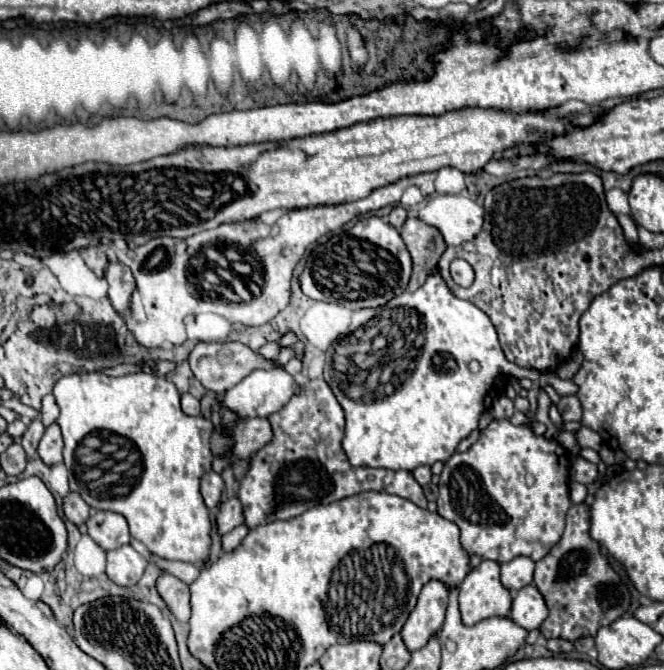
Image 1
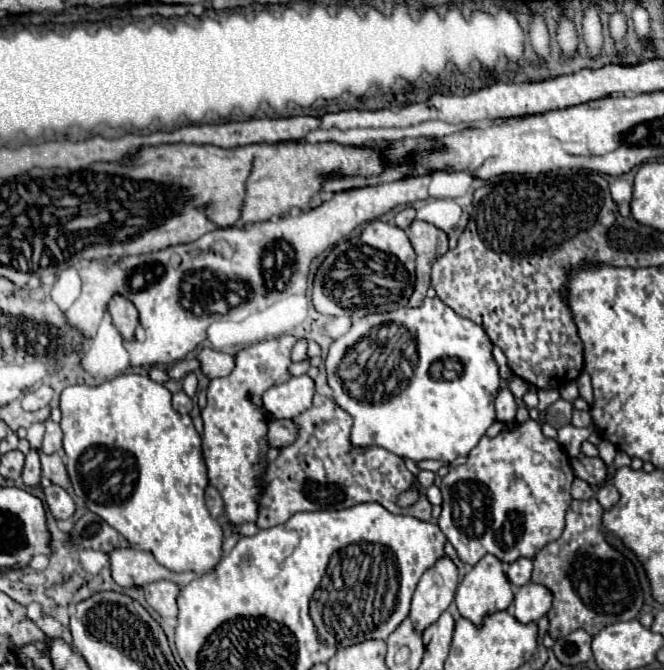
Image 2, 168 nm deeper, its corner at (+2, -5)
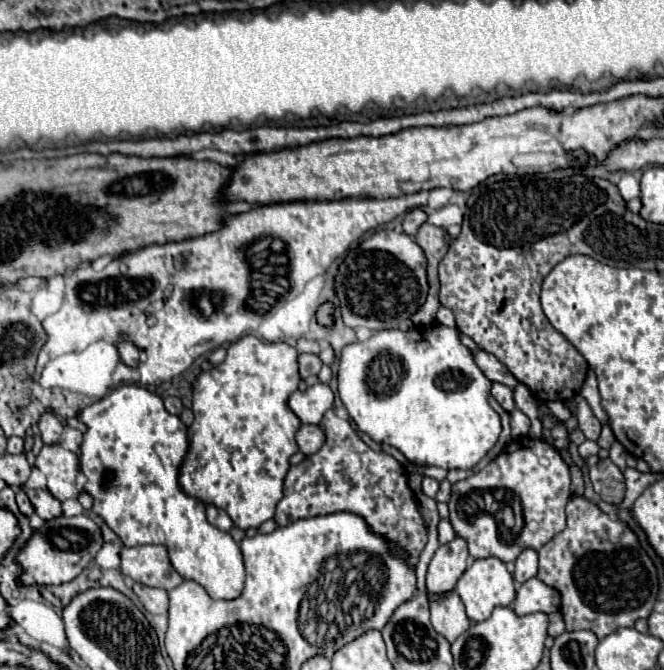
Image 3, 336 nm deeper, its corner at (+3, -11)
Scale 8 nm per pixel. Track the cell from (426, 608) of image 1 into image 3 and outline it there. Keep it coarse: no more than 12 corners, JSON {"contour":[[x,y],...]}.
{"contour":[[440,545],[426,573],[428,597],[450,593],[466,571],[468,547]]}

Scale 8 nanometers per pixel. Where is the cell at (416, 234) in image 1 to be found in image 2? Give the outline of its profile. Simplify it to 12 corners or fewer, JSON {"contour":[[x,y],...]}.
{"contour":[[415,219],[409,241],[417,251],[417,283],[409,307],[419,307],[431,285],[441,231]]}

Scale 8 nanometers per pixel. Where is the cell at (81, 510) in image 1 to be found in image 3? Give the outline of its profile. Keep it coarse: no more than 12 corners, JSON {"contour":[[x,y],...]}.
{"contour":[[26,489],[42,519],[62,515],[62,503],[48,489]]}

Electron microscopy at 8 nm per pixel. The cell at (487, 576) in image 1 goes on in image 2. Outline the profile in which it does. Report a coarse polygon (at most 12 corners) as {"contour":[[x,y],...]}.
{"contour":[[485,555],[459,583],[455,605],[477,627],[509,609],[503,563]]}

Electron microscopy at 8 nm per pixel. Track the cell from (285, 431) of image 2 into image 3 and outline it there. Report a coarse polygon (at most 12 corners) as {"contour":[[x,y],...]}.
{"contour":[[302,425],[296,443],[304,455],[312,455],[324,445],[318,425]]}

